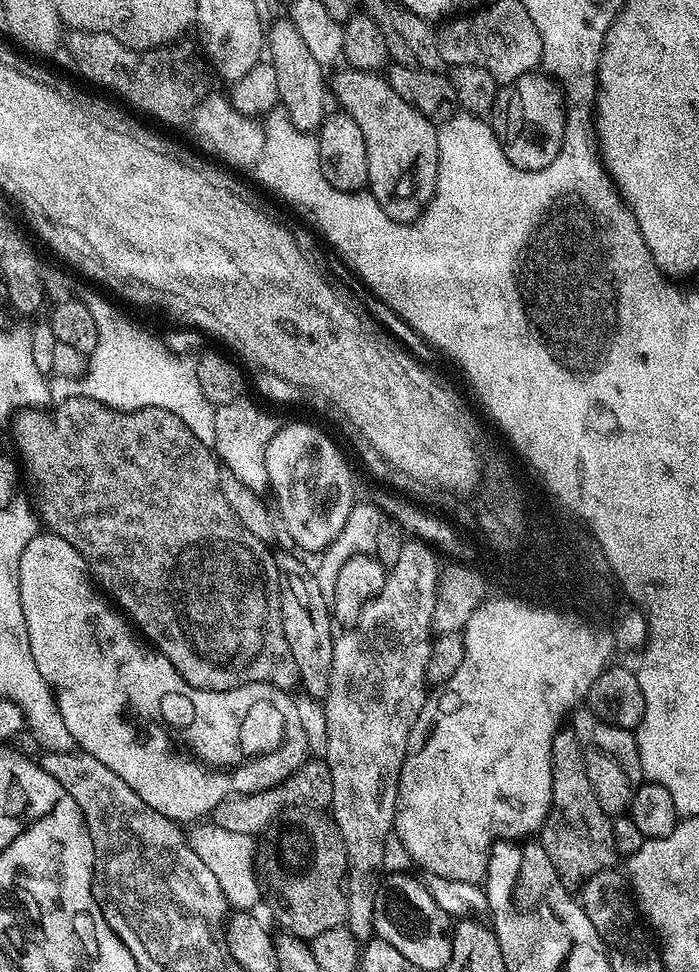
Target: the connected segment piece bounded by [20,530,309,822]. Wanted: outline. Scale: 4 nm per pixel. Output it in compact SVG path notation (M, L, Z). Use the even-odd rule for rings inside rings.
M47 530L30 538L26 550L22 550L20 559L20 597L22 614L26 618L26 630L30 638L30 654L34 654L34 666L38 666L38 674L42 674L42 678L46 678L46 682L52 687L52 693L56 695L60 707L62 722L66 722L66 730L70 730L70 734L75 738L76 748L81 752L88 752L110 770L114 770L115 774L126 782L126 786L130 786L134 794L141 798L141 805L151 810L157 817L173 822L199 821L211 814L218 806L218 802L228 800L231 796L248 796L252 792L261 792L278 786L286 778L293 776L306 762L309 753L307 754L308 736L304 733L304 720L300 717L295 702L288 697L291 695L285 689L276 688L272 684L247 684L234 690L211 692L190 686L180 677L178 670L170 666L168 659L145 643L134 631L133 625L97 591L90 579L82 554L78 554L78 550L74 550L74 546L66 542L66 538L58 538Z

